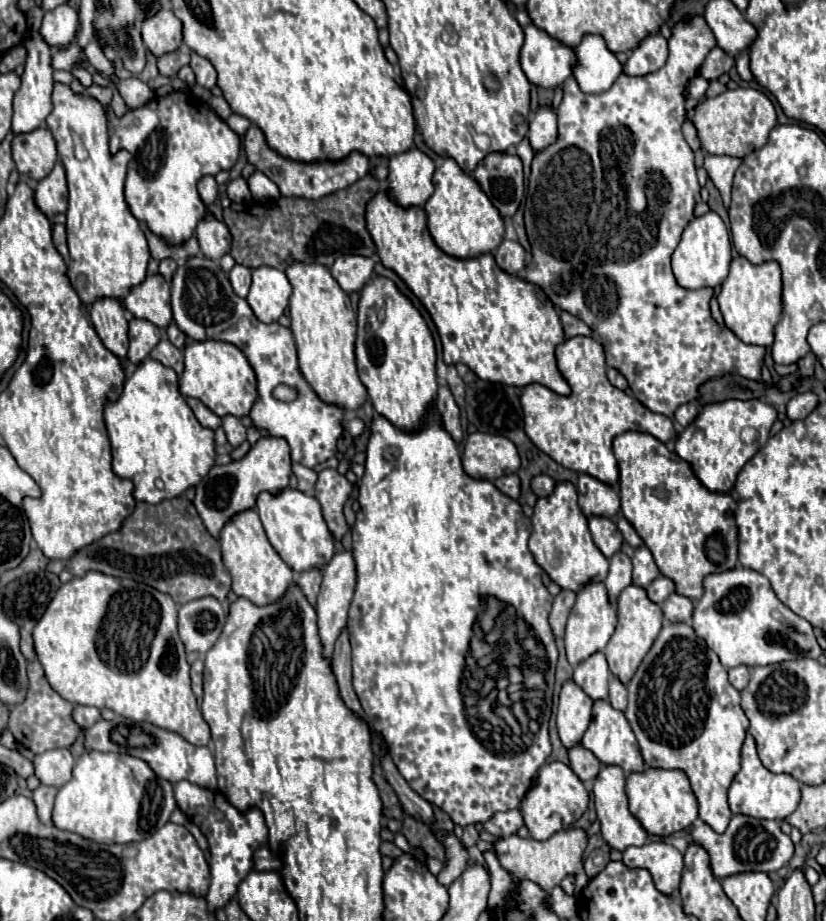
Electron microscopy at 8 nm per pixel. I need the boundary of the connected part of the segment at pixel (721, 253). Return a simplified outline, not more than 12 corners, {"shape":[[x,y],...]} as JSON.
{"shape":[[715,211],[695,217],[673,251],[681,287],[719,287],[731,239]]}

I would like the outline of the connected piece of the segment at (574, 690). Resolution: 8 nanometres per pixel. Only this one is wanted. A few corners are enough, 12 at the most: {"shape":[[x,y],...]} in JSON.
{"shape":[[573,679],[565,681],[557,729],[569,749],[591,723],[593,701]]}

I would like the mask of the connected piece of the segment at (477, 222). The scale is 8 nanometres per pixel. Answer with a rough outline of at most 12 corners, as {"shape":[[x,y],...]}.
{"shape":[[455,159],[435,171],[425,203],[441,251],[491,253],[505,223]]}

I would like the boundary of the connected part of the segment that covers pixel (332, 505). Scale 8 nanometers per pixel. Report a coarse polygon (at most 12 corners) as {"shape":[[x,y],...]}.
{"shape":[[337,469],[319,473],[315,497],[337,539],[353,485]]}

